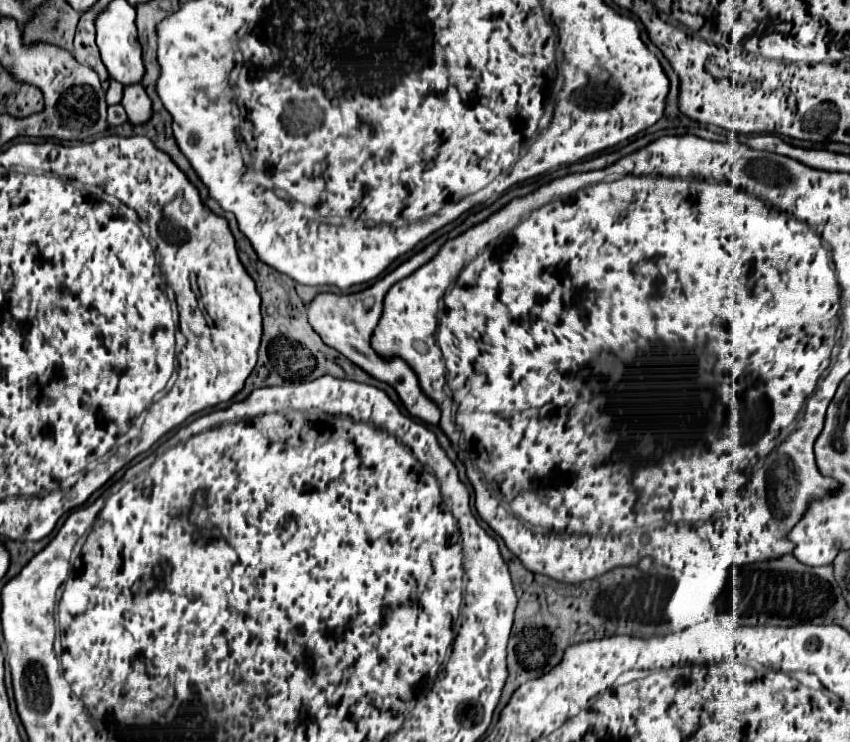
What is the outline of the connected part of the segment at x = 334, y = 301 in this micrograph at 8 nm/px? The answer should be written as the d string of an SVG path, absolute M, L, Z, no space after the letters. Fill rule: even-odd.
M543 173L539 179L533 179L533 183L523 185L519 187L519 189L509 190L509 193L505 193L505 195L503 195L499 201L495 201L491 207L485 207L483 211L479 211L479 213L475 213L475 215L469 215L463 225L459 225L459 227L455 227L453 231L449 231L449 233L441 235L439 239L435 239L431 245L427 245L423 251L415 253L411 259L407 259L405 263L401 263L397 269L393 269L391 273L387 273L383 279L379 279L379 281L377 281L375 285L371 285L369 289L365 289L365 291L361 291L361 293L351 293L351 295L333 295L333 293L321 293L321 295L317 295L317 297L311 301L311 305L309 305L309 323L311 323L311 327L315 327L315 331L321 335L321 339L323 339L329 347L333 347L333 349L337 349L339 353L343 353L349 361L353 361L355 365L359 365L365 373L369 373L371 377L375 377L375 379L379 379L379 381L389 383L389 385L399 393L399 397L401 397L405 409L407 409L413 417L419 417L419 419L425 421L425 423L437 425L439 419L441 419L441 409L437 407L437 403L435 403L433 399L429 399L429 397L423 393L415 371L411 371L411 367L409 367L401 357L397 357L397 355L395 355L393 359L381 357L381 355L371 347L371 343L369 343L369 341L371 341L371 335L373 335L373 331L375 331L375 327L377 327L377 323L379 323L379 319L381 319L381 315L383 315L383 299L385 299L387 291L389 291L397 281L401 281L403 277L409 277L409 275L411 275L413 271L417 271L421 265L425 265L427 261L431 261L431 259L439 253L439 249L441 249L441 245L443 245L445 241L449 241L449 239L453 239L453 237L465 233L467 229L471 229L471 227L483 223L487 217L491 217L491 215L497 213L501 207L505 207L511 199L523 197L531 193L531 191L535 191L535 189L539 187L537 183L547 183L547 181L551 181L551 175L553 175L553 173Z

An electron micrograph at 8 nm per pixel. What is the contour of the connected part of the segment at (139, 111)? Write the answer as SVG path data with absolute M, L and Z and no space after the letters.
M133 83L133 85L127 85L123 89L121 105L127 111L129 121L135 123L135 125L145 123L151 117L151 99L147 97L147 93L145 93L141 83Z

